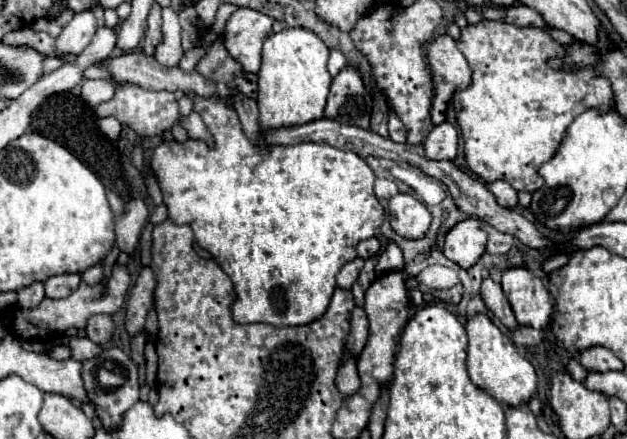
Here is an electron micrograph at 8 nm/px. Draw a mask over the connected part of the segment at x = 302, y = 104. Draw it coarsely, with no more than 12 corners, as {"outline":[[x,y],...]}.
{"outline":[[309,29],[267,37],[261,127],[323,117],[329,47]]}

